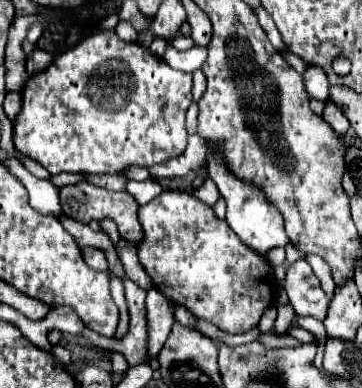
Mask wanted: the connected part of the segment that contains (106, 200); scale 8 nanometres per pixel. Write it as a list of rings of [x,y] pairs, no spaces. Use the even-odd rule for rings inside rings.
[[[78,182],[78,184],[72,184],[72,186],[64,186],[60,188],[60,198],[62,198],[62,206],[68,208],[66,202],[70,200],[76,200],[80,204],[80,208],[70,216],[82,224],[88,224],[90,220],[102,220],[102,218],[110,218],[116,222],[118,226],[118,232],[120,232],[120,238],[126,240],[126,242],[132,242],[132,244],[138,244],[142,238],[144,238],[144,230],[138,222],[138,208],[140,204],[134,200],[134,196],[130,196],[128,192],[110,192],[110,190],[104,190],[104,188],[98,188],[98,186],[92,186],[90,182]]]

